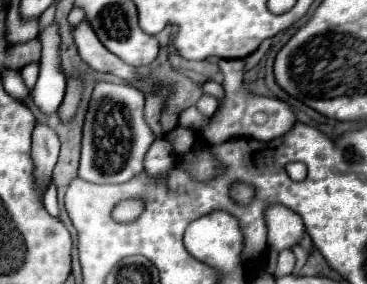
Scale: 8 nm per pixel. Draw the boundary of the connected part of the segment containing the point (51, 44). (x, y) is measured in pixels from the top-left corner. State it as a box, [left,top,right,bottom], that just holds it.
[31,23,65,113]

